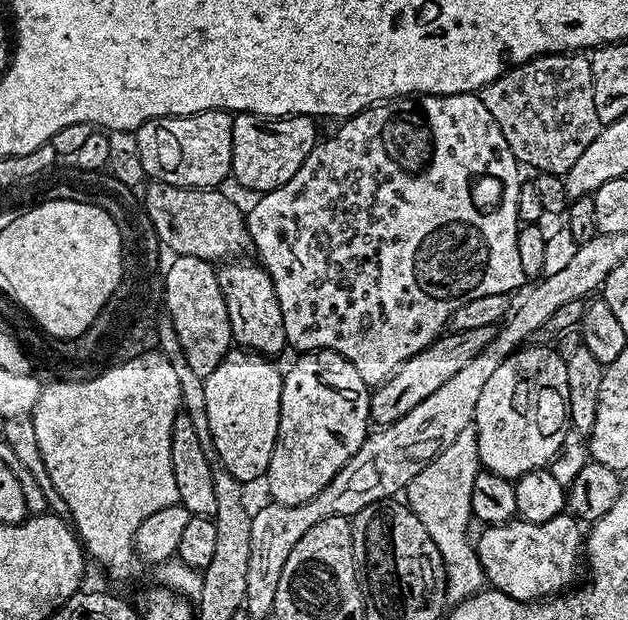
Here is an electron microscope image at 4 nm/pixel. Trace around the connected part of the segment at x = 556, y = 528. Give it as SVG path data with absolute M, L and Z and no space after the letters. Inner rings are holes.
M572 514L538 524L514 518L484 531L485 540L476 541L475 547L485 579L496 591L516 600L543 600L566 591L577 576L577 563L583 560L583 524Z

